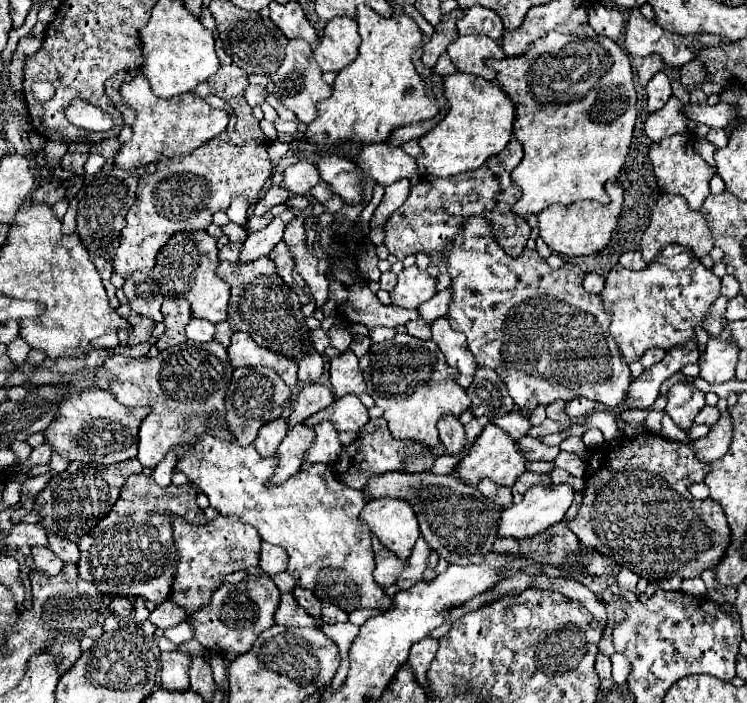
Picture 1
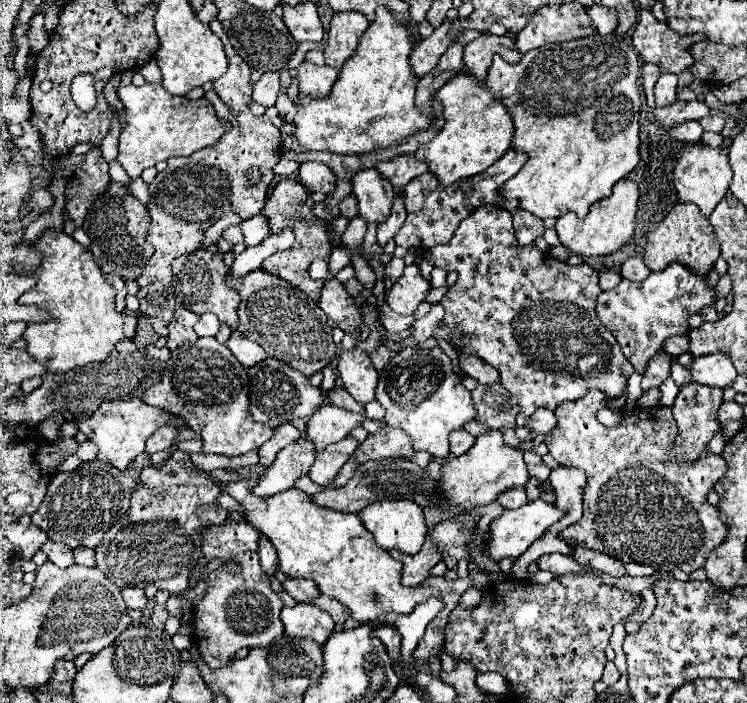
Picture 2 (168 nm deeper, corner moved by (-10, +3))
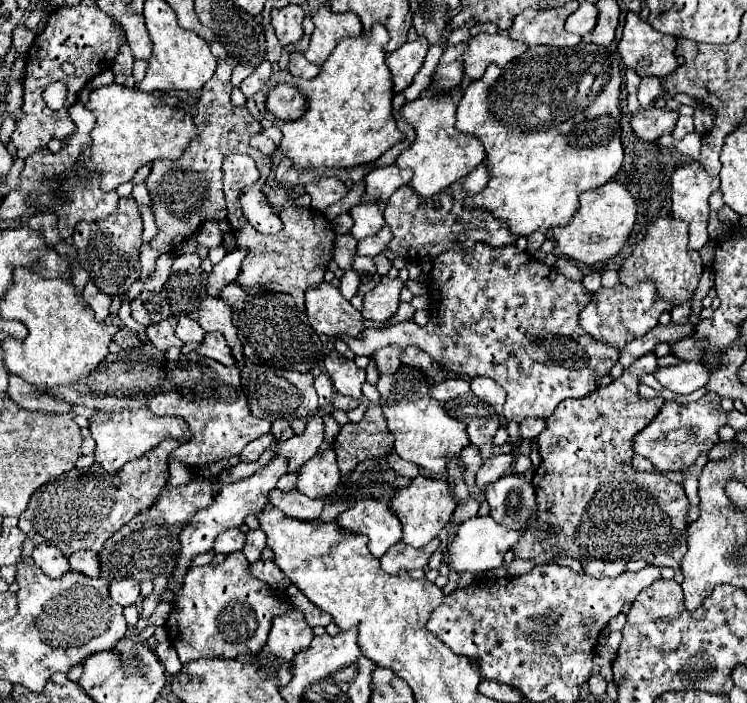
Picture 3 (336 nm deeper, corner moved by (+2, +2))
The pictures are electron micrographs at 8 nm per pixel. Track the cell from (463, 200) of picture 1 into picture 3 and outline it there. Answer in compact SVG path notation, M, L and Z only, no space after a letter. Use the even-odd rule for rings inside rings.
M480 164L472 174L468 174L460 182L448 186L444 192L436 194L434 198L420 198L420 196L416 196L416 192L410 186L402 186L400 190L396 190L384 208L386 224L390 226L390 230L394 234L388 248L394 252L394 256L404 258L404 260L416 260L418 254L422 258L428 258L428 256L434 258L440 252L452 248L452 242L450 242L452 236L458 236L458 234L474 230L474 228L476 228L476 242L484 242L492 248L514 244L516 238L508 232L508 226L502 220L496 220L492 214L486 214L484 210L474 210L474 208L468 210L462 206L464 196L478 194L486 186L488 180L490 180L488 168L486 168L486 164Z

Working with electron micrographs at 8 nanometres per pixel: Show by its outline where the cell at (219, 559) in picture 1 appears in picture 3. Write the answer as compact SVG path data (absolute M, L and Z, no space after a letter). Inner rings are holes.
M232 528L232 530L224 530L216 536L216 542L214 542L214 552L222 552L222 554L232 554L236 550L242 550L246 542L246 536L238 530L238 528Z

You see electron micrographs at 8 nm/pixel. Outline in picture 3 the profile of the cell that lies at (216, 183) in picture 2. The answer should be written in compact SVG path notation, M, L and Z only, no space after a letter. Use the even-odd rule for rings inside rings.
M218 60L218 68L208 84L204 84L202 94L196 102L186 102L182 108L194 118L198 128L198 136L190 142L184 154L178 160L156 160L152 164L152 172L146 178L150 196L152 196L152 212L156 218L158 234L150 242L160 254L172 252L180 242L192 238L198 232L198 224L208 216L214 216L224 208L222 194L222 162L232 152L248 154L256 160L258 170L262 172L262 182L270 174L272 158L254 150L248 142L254 134L260 132L260 122L248 112L248 108L236 108L230 102L230 74L232 66L226 60Z

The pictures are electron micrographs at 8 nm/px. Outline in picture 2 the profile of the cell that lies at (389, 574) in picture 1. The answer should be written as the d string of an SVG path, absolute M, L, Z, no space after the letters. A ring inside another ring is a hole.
M426 541L416 555L402 555L402 553L394 553L394 555L404 565L402 585L406 587L418 587L430 575L430 569L442 559L440 553L436 551L436 545L432 545L430 541Z

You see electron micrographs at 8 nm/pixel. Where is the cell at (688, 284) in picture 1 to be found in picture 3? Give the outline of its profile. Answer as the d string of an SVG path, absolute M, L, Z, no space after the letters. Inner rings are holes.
M640 282L636 286L618 284L614 288L600 288L594 300L580 312L580 326L594 338L606 340L612 346L624 348L628 342L644 336L658 324L664 312L670 312L670 304L656 294L654 282Z

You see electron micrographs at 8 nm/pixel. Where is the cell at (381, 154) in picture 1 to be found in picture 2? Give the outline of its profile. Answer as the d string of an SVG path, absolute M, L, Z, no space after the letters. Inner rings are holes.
M398 155L390 161L380 161L376 163L376 171L384 175L396 191L406 187L414 177L422 175L428 171L428 165L418 161L414 155Z

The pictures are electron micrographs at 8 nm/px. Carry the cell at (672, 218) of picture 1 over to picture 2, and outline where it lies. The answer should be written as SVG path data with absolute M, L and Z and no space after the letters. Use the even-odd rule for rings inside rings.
M676 203L656 231L648 235L644 249L644 263L650 271L660 271L670 263L684 263L698 275L706 275L720 257L720 241L714 235L710 221L700 213L694 203Z

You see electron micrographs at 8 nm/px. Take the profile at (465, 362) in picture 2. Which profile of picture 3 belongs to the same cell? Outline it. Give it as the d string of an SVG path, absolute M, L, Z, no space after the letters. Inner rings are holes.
M482 376L472 378L470 386L472 386L472 392L474 392L480 400L488 402L490 406L494 406L496 414L500 416L500 424L506 428L506 426L508 426L508 420L506 420L504 414L502 414L502 406L504 406L504 398L506 398L504 390L502 390L494 380L488 380L488 378L482 378Z

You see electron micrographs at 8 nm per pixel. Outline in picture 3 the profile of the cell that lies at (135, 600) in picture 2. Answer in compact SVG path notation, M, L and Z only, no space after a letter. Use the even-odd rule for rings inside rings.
M128 578L120 580L120 582L110 582L110 596L120 606L130 606L140 596L140 584L136 580L128 580Z

